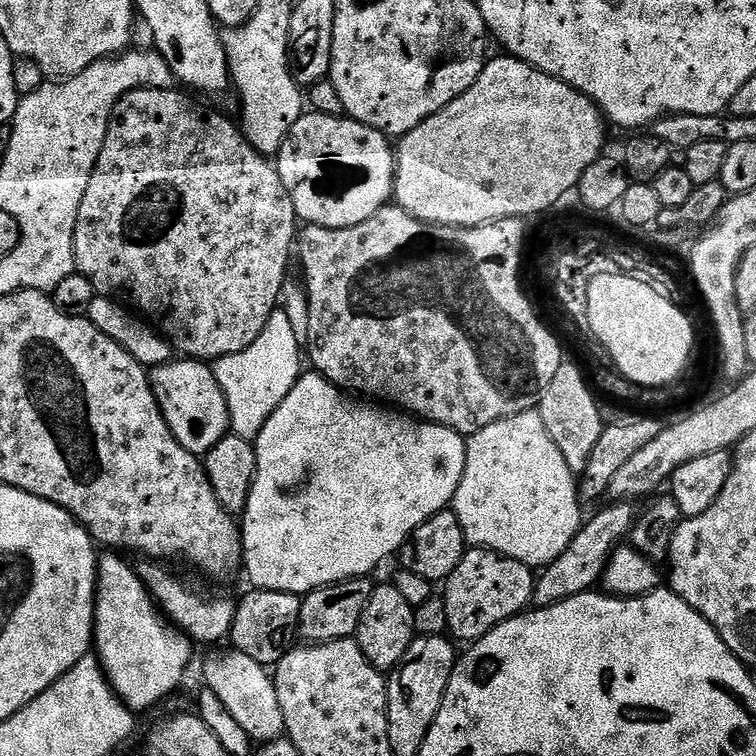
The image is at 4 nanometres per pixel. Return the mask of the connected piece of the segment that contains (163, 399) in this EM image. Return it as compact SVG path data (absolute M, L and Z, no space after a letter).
M180 358L175 362L153 367L150 379L152 392L164 409L166 422L174 438L178 438L184 447L191 447L197 454L206 454L218 441L229 435L228 400L216 381L215 371L207 363Z

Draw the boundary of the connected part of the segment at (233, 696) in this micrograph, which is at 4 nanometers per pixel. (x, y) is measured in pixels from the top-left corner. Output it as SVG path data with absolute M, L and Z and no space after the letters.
M233 650L225 656L220 656L217 660L212 660L204 668L203 683L226 706L230 714L246 730L246 734L251 736L256 742L276 742L285 735L285 713L281 704L277 681L272 681L272 676L267 667L259 664L250 654Z

